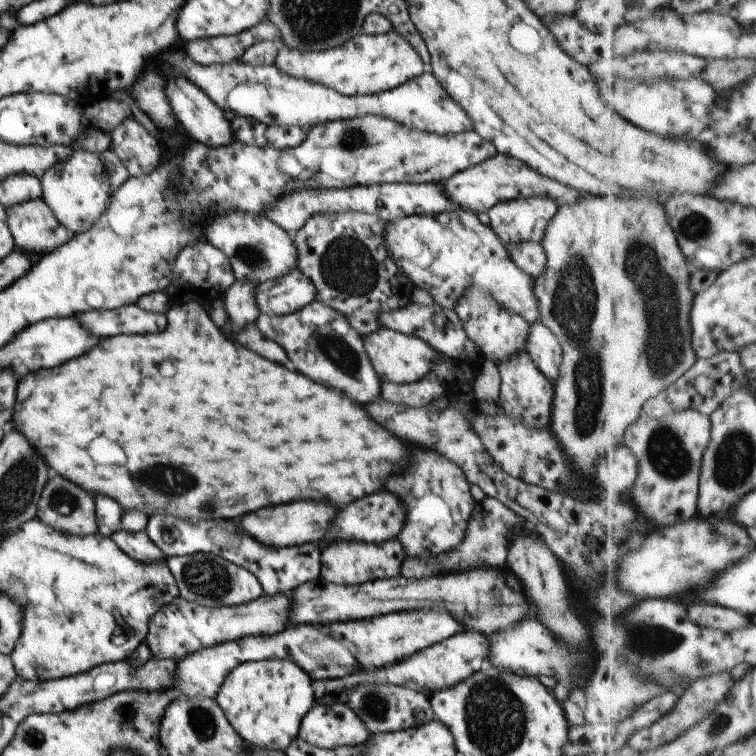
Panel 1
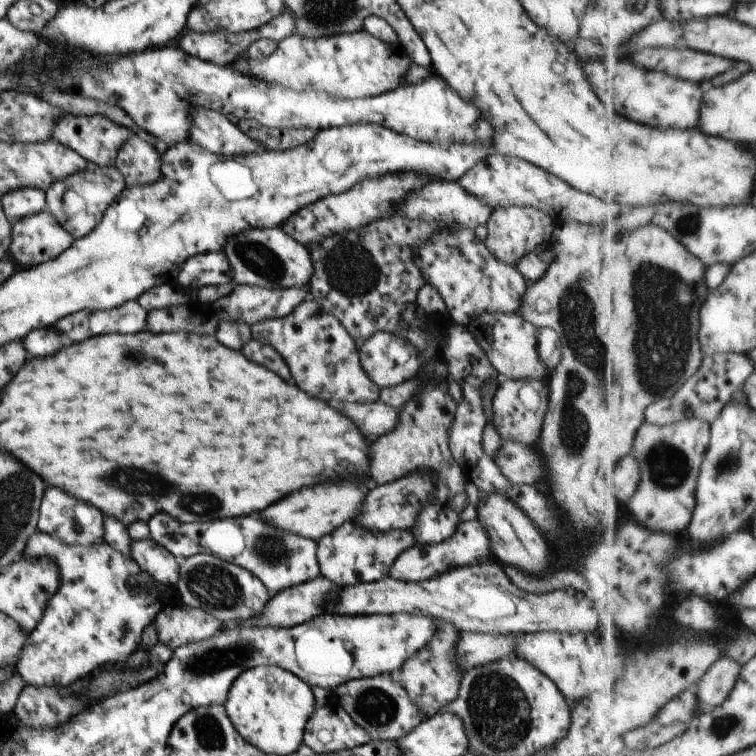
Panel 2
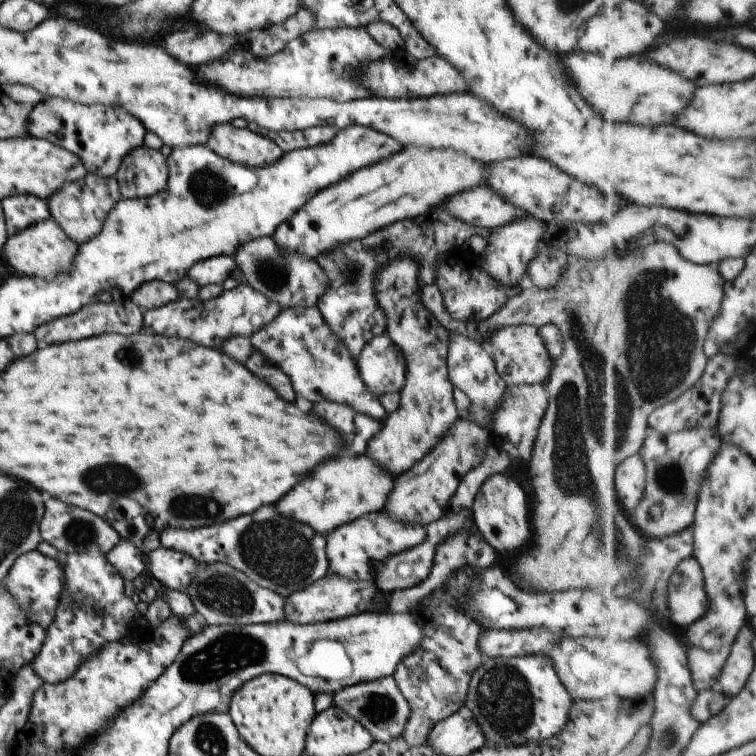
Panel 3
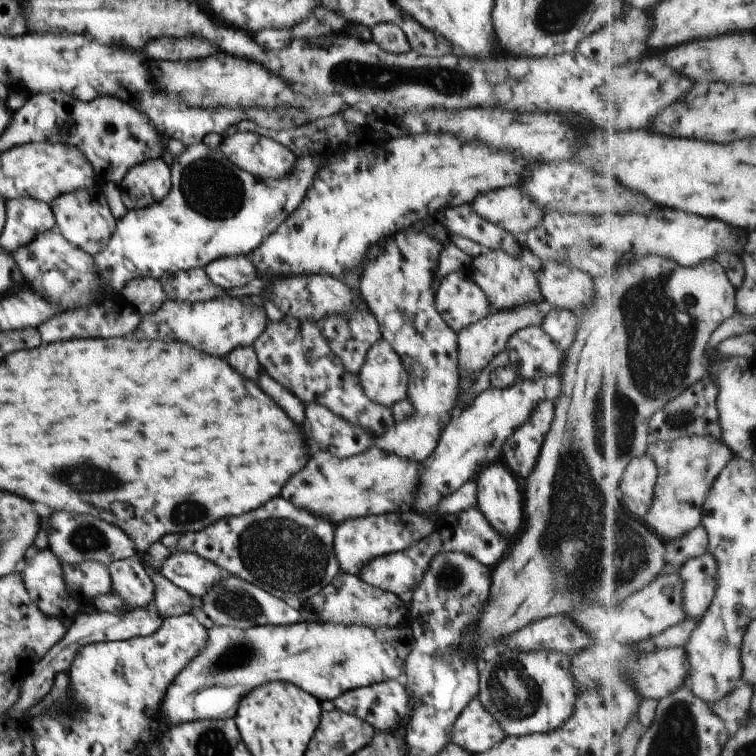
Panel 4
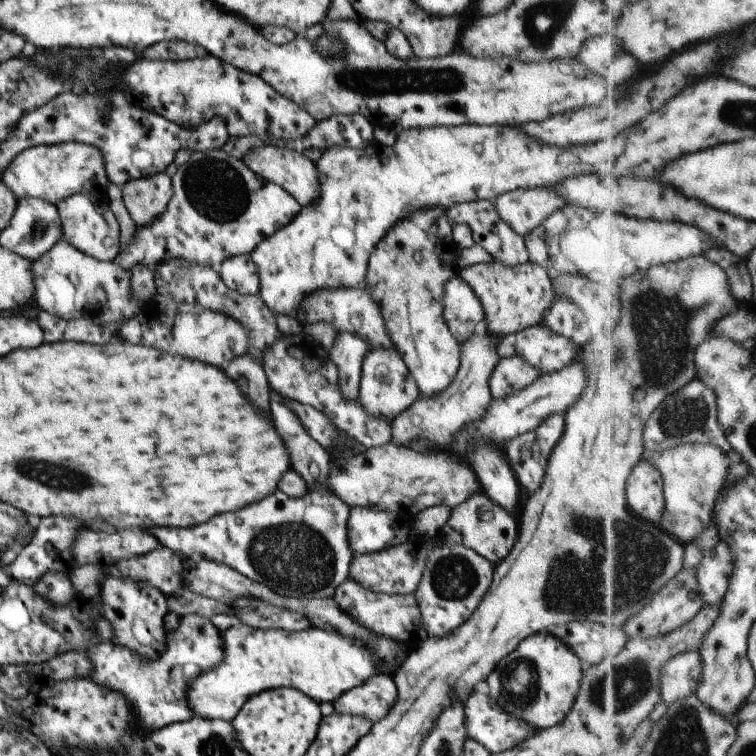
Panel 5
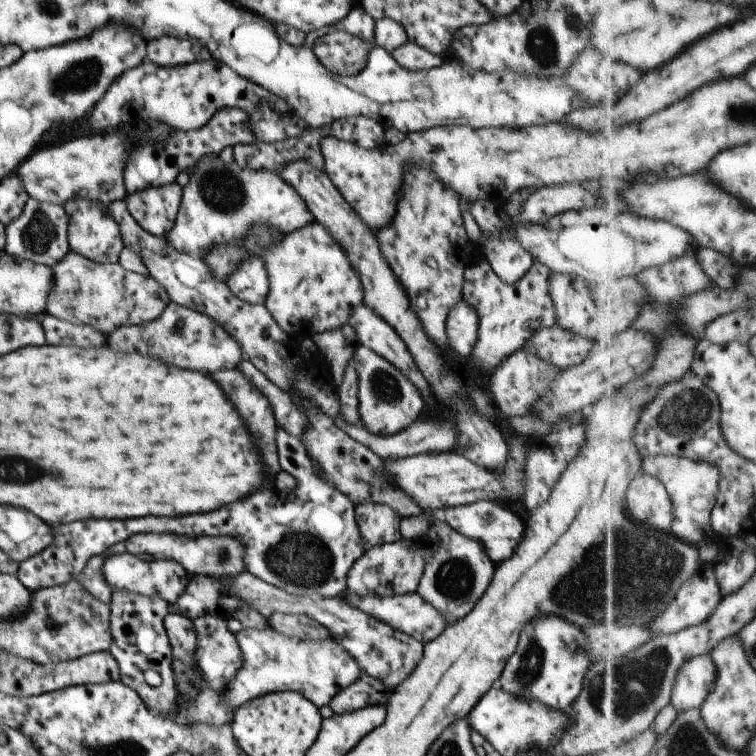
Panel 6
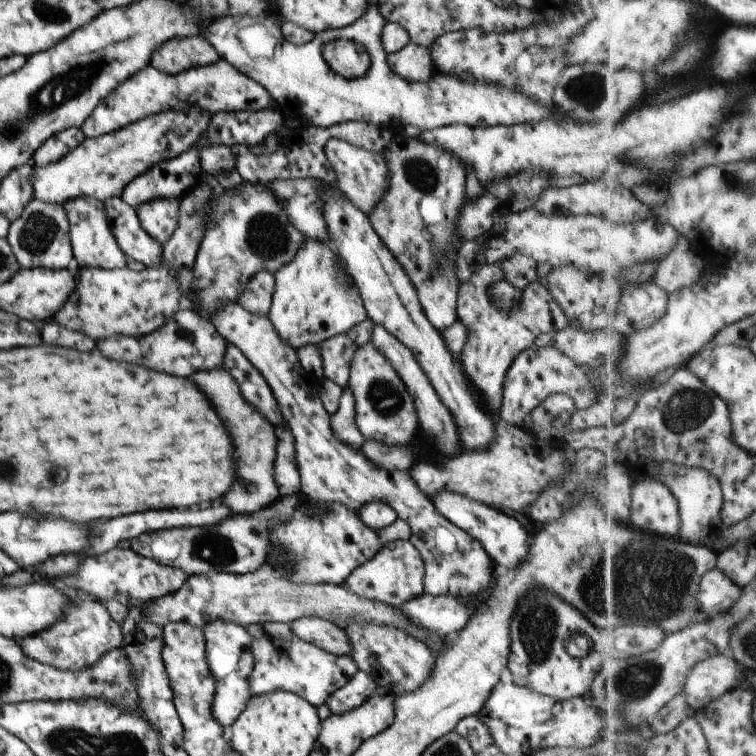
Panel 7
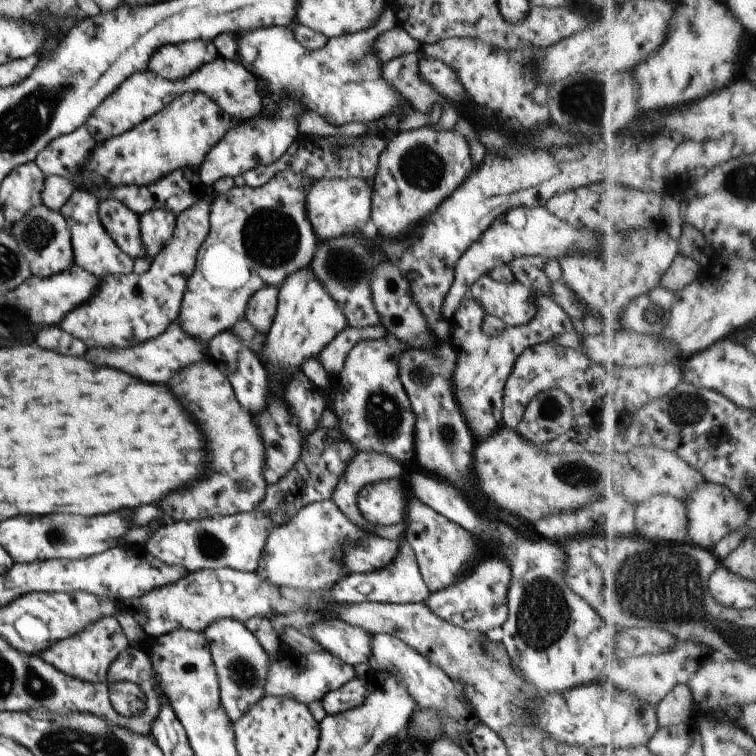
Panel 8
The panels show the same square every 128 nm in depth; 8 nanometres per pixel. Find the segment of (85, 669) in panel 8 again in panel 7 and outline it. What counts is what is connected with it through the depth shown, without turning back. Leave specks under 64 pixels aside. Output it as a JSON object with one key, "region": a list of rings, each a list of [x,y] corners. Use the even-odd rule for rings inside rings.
{"region":[[[68,588],[68,590],[62,590],[62,594],[70,600],[70,606],[64,610],[62,620],[58,620],[54,626],[38,634],[32,634],[26,638],[14,638],[14,642],[26,656],[57,670],[76,672],[76,670],[90,668],[106,652],[120,649],[122,630],[110,616],[104,603],[86,594],[82,588]]]}

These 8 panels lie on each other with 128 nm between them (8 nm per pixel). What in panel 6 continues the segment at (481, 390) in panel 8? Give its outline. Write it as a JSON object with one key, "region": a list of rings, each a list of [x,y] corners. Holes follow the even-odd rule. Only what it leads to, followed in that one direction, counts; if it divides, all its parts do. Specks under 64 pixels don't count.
{"region":[[[472,257],[463,270],[463,300],[478,315],[477,341],[471,352],[474,363],[486,376],[524,346],[541,328],[557,324],[553,300],[550,296],[548,279],[552,272],[541,262],[534,261],[530,270],[516,283],[502,282],[492,270],[490,263]]]}

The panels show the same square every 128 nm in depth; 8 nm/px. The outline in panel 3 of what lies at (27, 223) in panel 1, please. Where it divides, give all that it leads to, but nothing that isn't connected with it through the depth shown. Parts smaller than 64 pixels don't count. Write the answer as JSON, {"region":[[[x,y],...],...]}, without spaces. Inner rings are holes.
{"region":[[[51,218],[36,222],[24,228],[18,234],[10,236],[3,248],[3,261],[10,266],[10,271],[17,275],[40,276],[52,280],[60,272],[68,272],[72,268],[78,245],[64,233],[64,230]]]}

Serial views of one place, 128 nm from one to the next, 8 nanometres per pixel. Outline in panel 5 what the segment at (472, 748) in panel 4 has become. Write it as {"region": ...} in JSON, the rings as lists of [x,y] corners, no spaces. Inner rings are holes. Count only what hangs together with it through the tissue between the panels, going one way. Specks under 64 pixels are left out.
{"region":[[[478,684],[478,688],[474,688],[474,696],[466,698],[464,712],[466,712],[468,737],[483,744],[491,753],[501,753],[521,745],[526,739],[532,737],[534,732],[538,732],[529,722],[506,712],[506,709],[503,709],[499,703],[495,703],[495,700],[491,699],[489,692],[486,684]]]}

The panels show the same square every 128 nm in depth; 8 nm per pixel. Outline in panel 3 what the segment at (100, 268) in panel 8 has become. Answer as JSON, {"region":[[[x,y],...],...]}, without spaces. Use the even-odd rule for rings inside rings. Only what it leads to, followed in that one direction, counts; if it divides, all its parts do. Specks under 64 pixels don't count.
{"region":[[[87,173],[81,180],[65,183],[60,190],[50,194],[47,199],[51,219],[53,219],[64,233],[77,245],[84,244],[96,238],[102,232],[104,220],[110,210],[121,200],[120,186],[115,176],[102,178],[98,174]]]}

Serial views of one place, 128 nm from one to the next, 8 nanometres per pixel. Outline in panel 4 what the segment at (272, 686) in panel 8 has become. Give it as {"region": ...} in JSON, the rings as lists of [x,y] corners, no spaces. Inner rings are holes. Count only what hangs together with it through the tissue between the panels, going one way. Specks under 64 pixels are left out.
{"region":[[[304,621],[293,625],[260,625],[239,629],[234,625],[215,625],[208,629],[206,646],[171,682],[162,702],[162,728],[178,723],[206,719],[234,718],[240,701],[256,687],[282,681],[292,683],[319,701],[334,700],[342,693],[385,680],[398,680],[414,647],[409,627],[373,629],[364,625],[345,625]]]}

